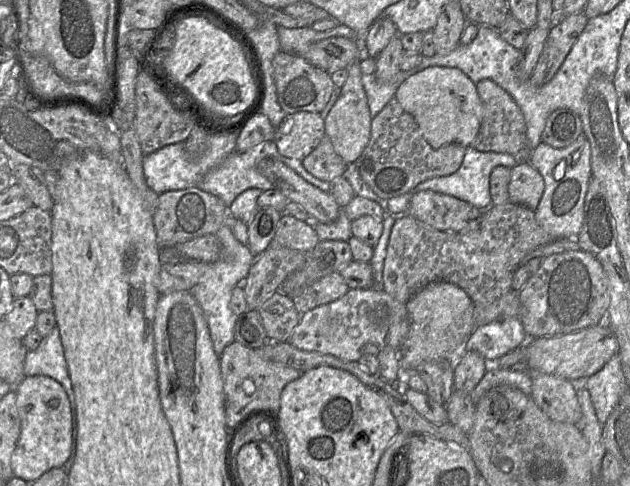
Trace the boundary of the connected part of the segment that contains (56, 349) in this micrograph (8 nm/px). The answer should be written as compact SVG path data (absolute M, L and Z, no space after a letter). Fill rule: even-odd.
M59 328L44 337L37 349L28 351L24 364L25 376L45 375L58 381L66 390L72 414L72 439L77 438L78 423L75 395L68 372Z

